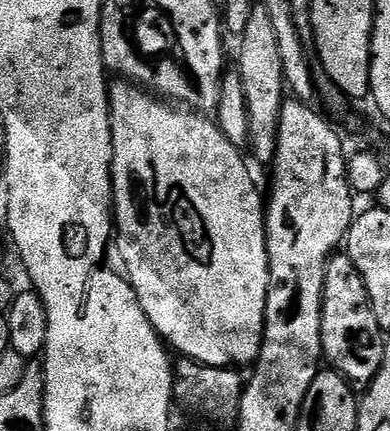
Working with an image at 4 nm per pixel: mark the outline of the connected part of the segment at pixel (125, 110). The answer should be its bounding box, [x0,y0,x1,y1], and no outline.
[109,77,270,367]

